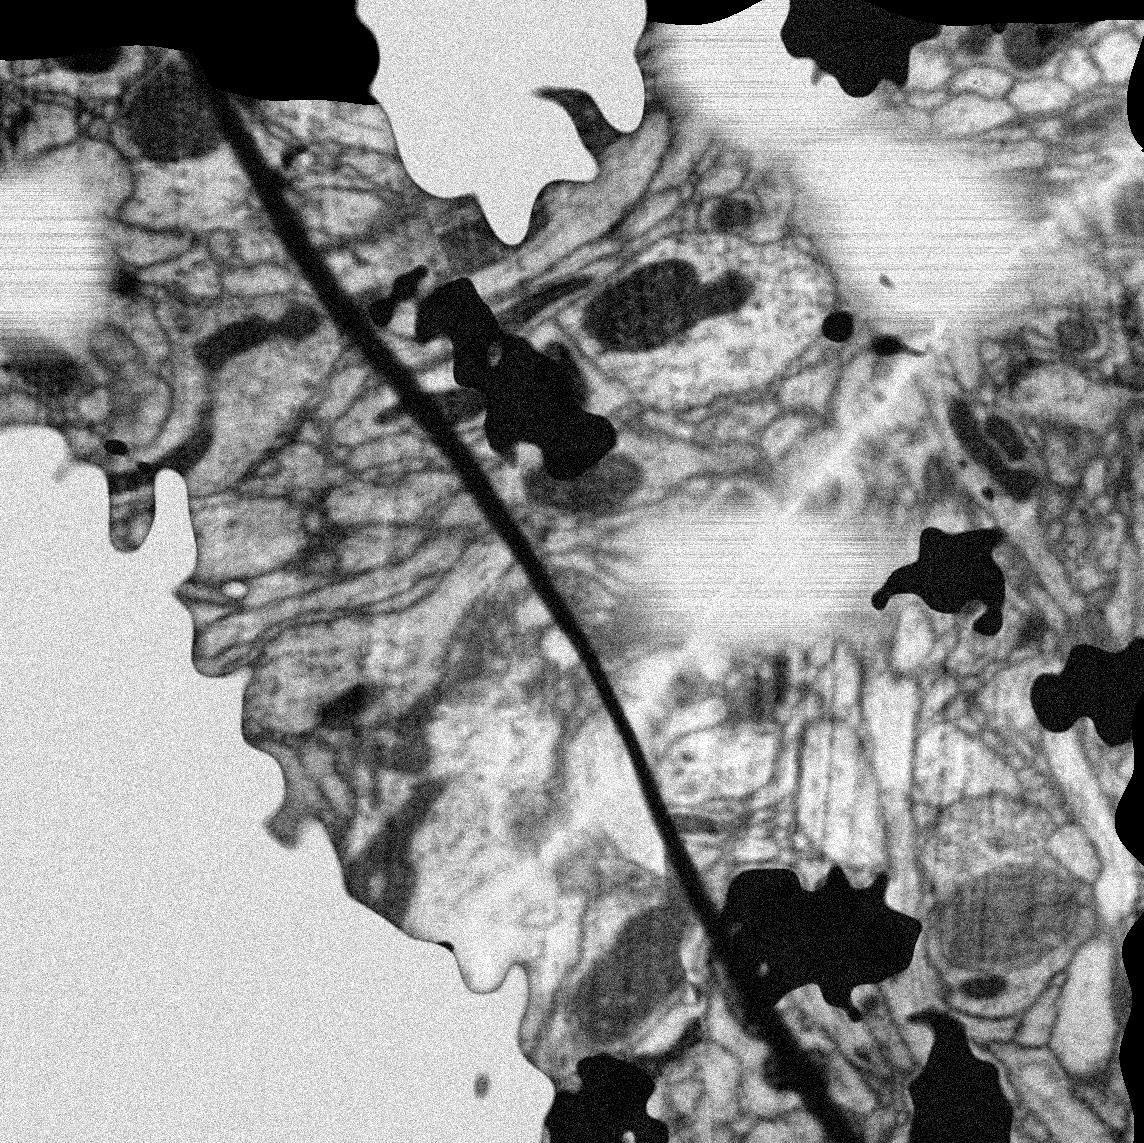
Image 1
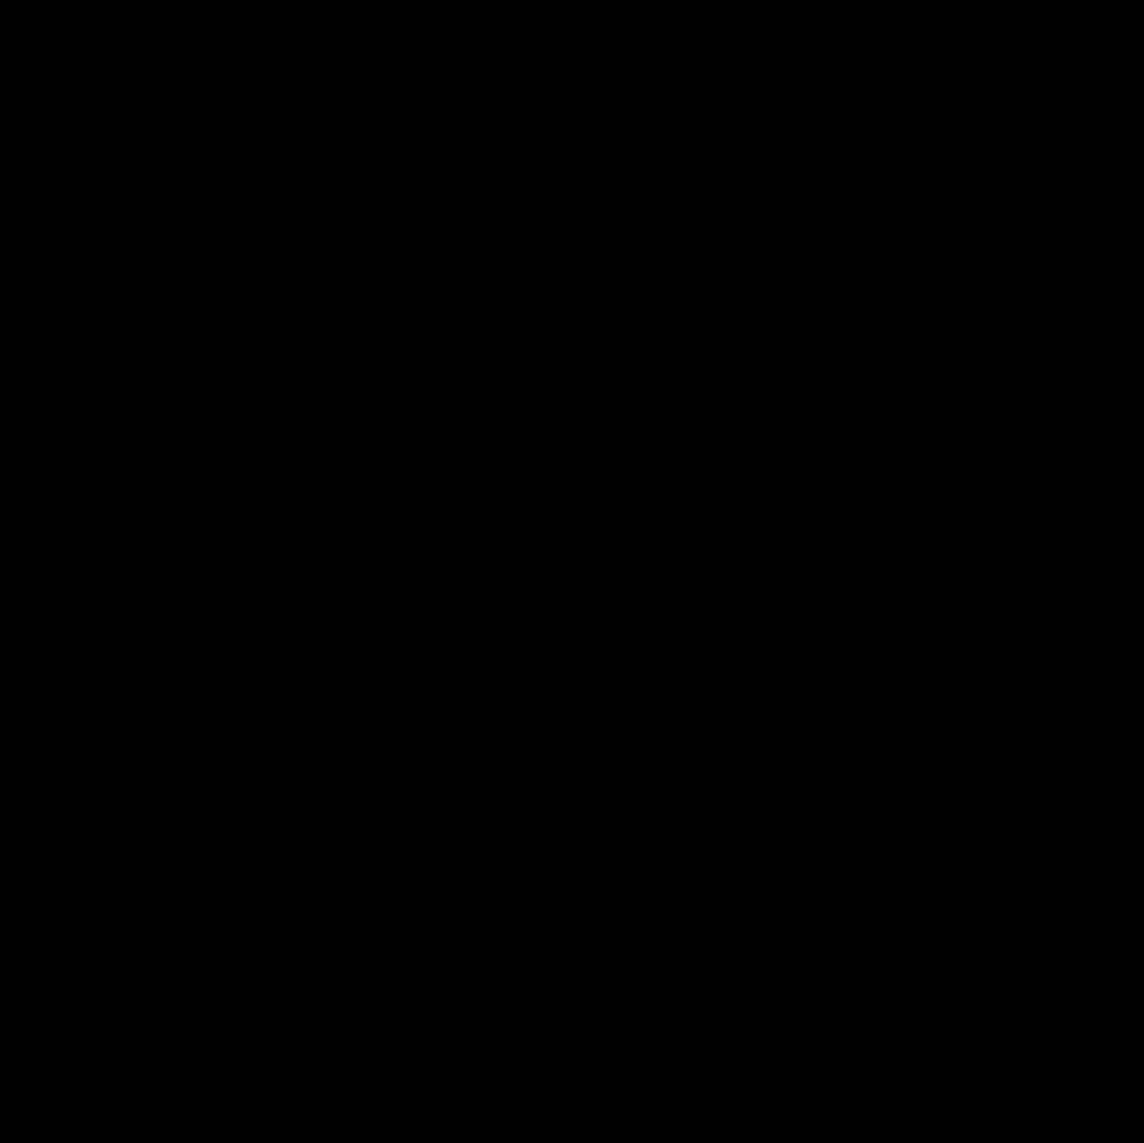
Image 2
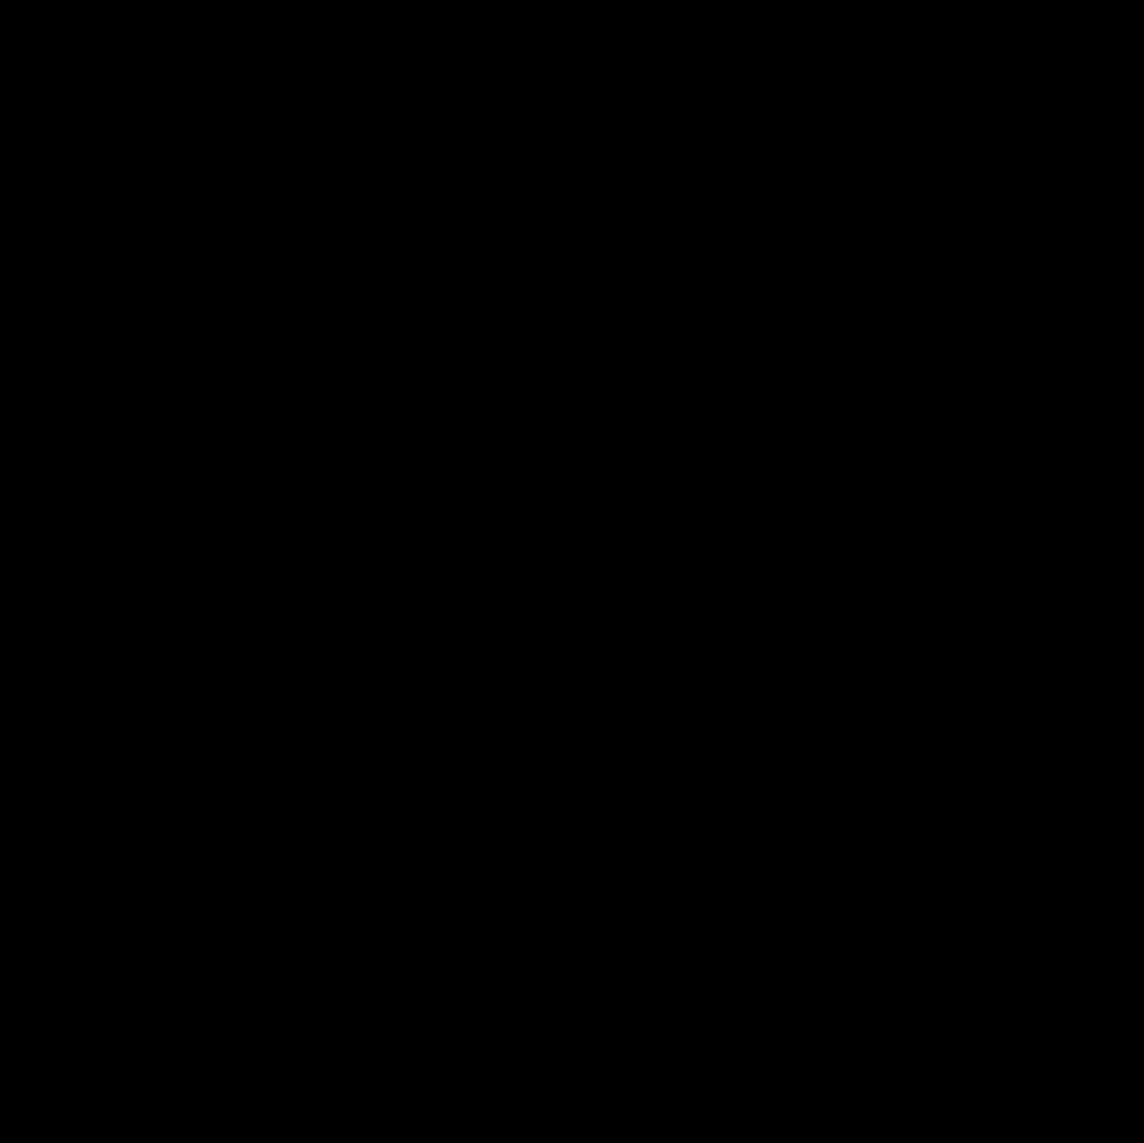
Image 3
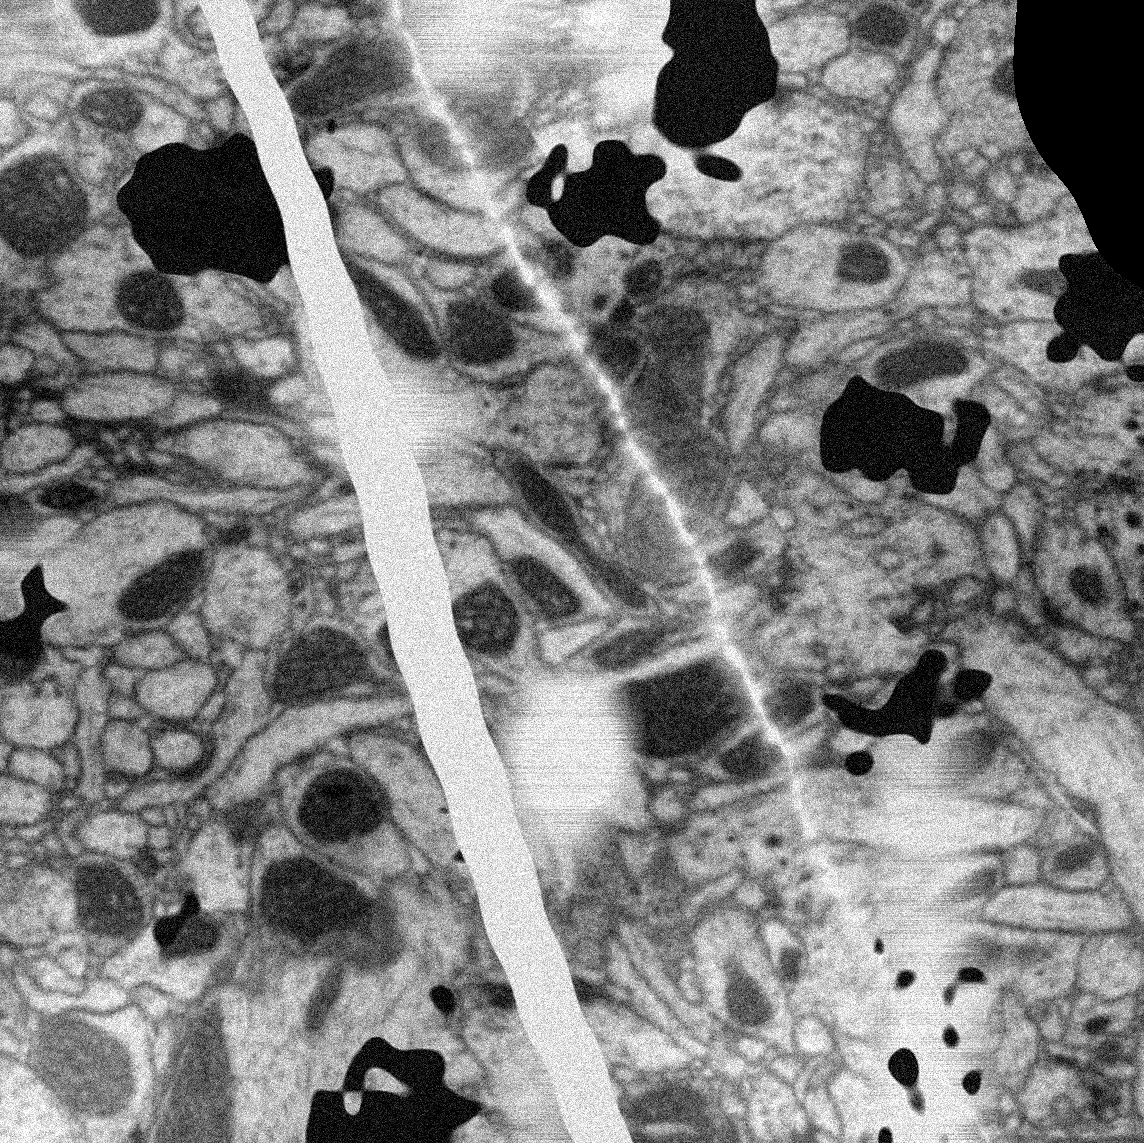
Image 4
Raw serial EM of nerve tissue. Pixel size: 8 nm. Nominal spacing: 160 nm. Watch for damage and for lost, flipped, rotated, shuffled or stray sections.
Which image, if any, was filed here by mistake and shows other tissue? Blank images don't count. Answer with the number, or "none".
none

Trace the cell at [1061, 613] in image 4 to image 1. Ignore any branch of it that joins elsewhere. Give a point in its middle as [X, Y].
[952, 768]

